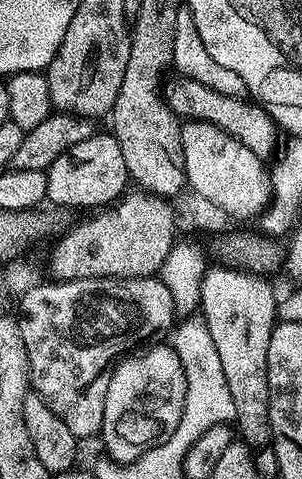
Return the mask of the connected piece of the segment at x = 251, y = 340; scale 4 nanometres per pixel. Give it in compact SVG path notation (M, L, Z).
M211 265L202 276L202 304L200 316L205 320L208 332L212 332L212 341L216 343L216 353L224 367L224 377L232 391L232 404L236 404L234 422L240 433L241 441L252 448L259 448L271 441L270 437L270 389L268 388L268 344L276 325L276 315L280 305L274 299L274 290L261 274L253 274L245 268L233 265Z

